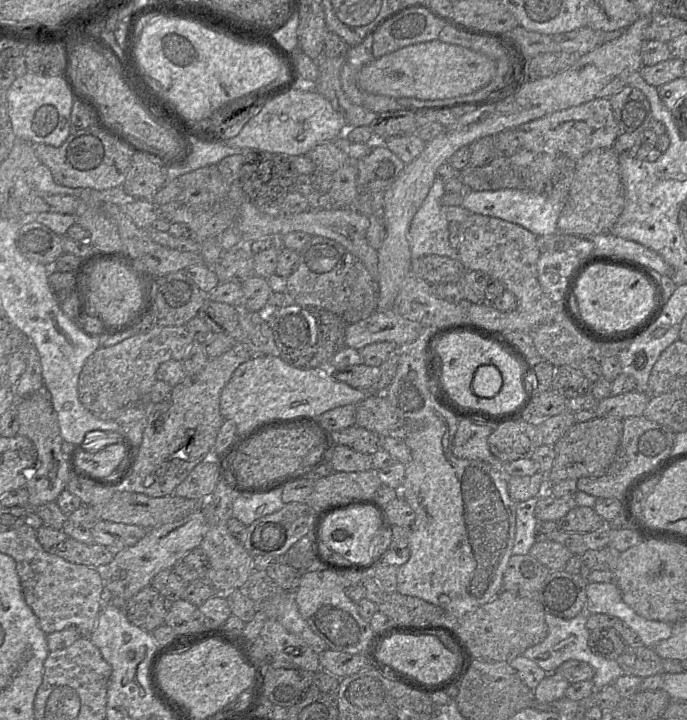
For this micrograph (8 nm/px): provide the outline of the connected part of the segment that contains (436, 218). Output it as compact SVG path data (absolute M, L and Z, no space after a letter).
M435 179L408 229L412 258L430 254L456 256L456 251L449 242L449 221L444 216L444 207L441 203L444 194L444 183Z

